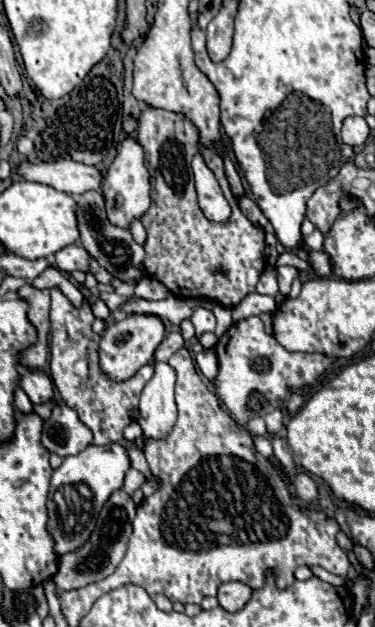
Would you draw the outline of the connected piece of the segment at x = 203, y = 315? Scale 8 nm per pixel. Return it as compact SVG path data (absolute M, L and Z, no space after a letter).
M197 308L197 312L191 318L193 326L195 326L195 336L199 338L205 332L213 332L215 330L215 316L213 312L205 310L205 308Z

